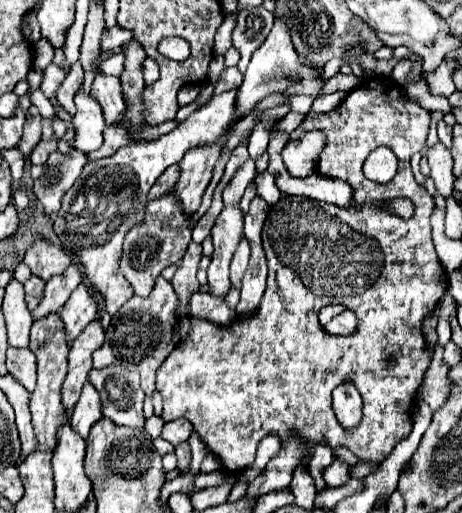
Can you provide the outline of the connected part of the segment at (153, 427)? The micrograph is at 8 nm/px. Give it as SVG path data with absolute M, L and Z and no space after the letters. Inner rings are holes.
M152 416L152 418L148 418L148 420L146 420L144 430L146 430L152 438L158 438L158 436L160 436L160 432L162 432L162 426L164 426L164 422L160 420L160 416Z

